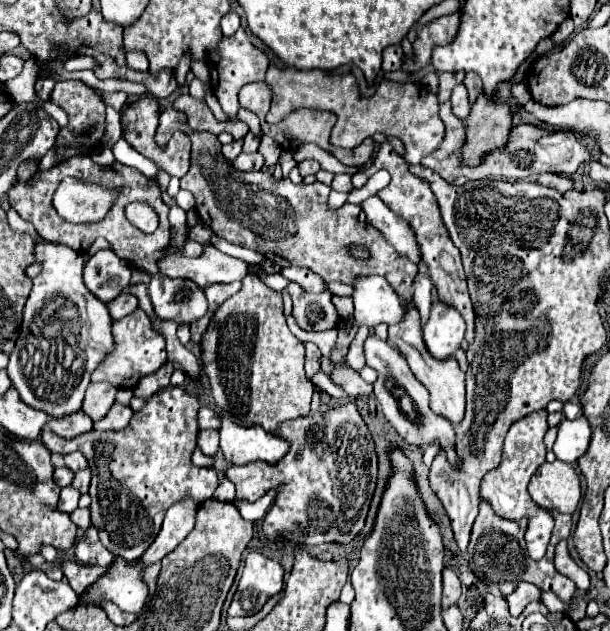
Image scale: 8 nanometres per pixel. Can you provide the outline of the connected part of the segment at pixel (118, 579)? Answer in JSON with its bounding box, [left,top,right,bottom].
[81,557,149,613]

